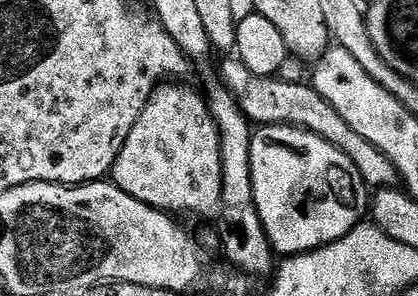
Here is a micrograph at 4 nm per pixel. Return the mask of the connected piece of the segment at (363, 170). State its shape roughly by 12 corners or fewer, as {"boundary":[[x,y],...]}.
{"boundary":[[226,58],[220,79],[251,125],[291,124],[330,142],[367,189],[396,166],[309,83],[252,74]]}

